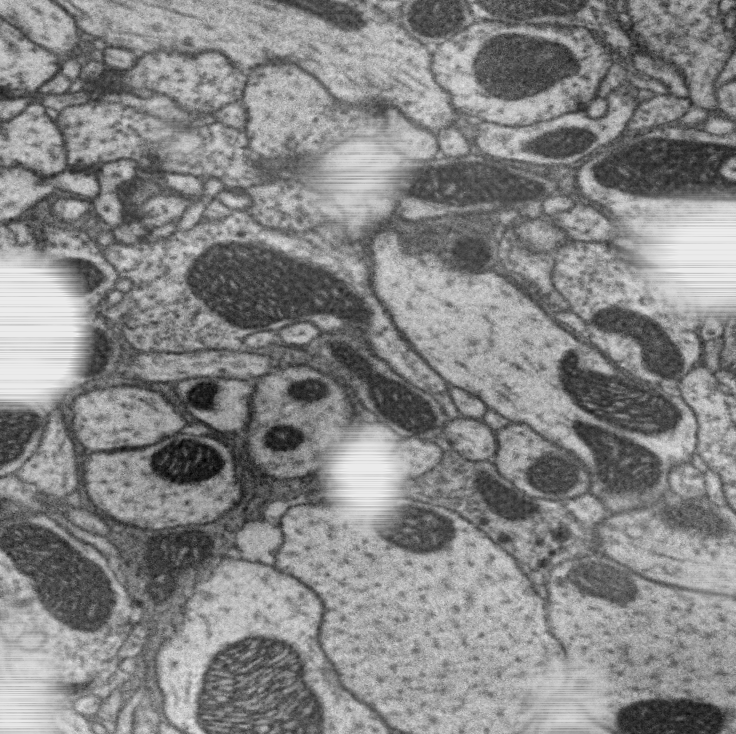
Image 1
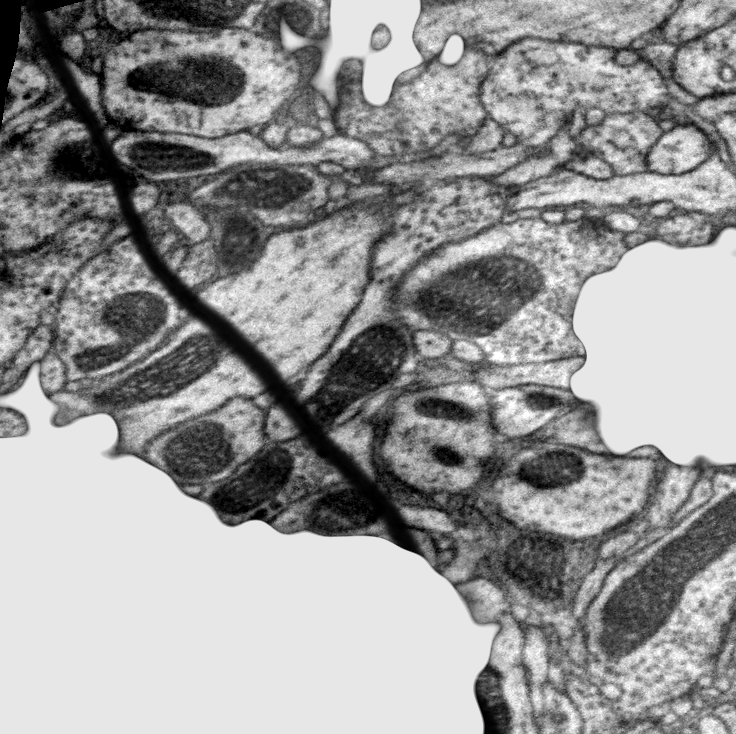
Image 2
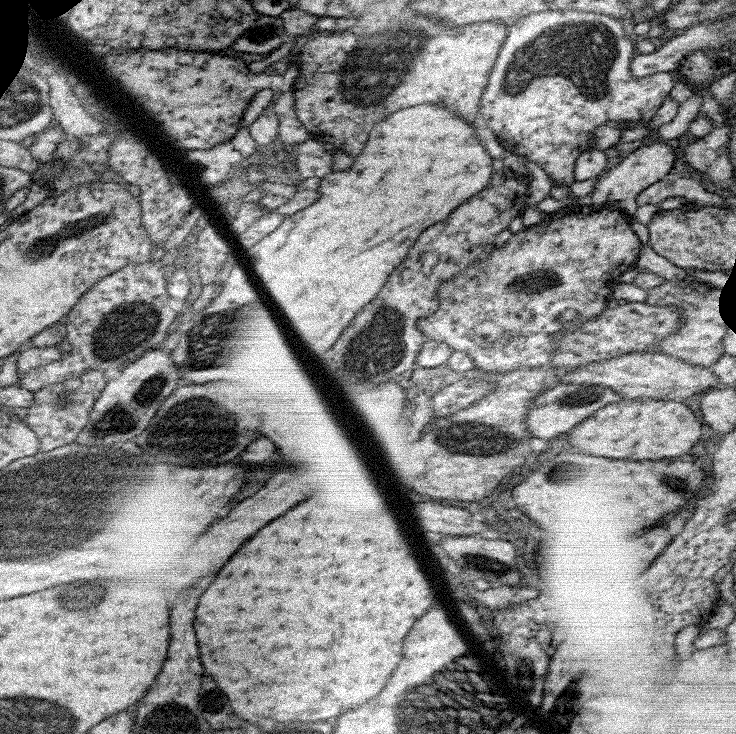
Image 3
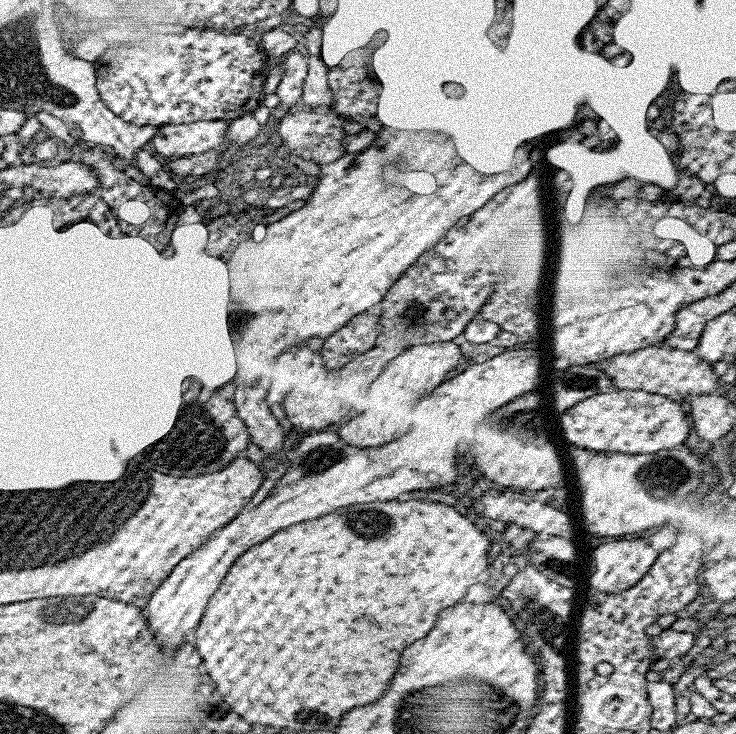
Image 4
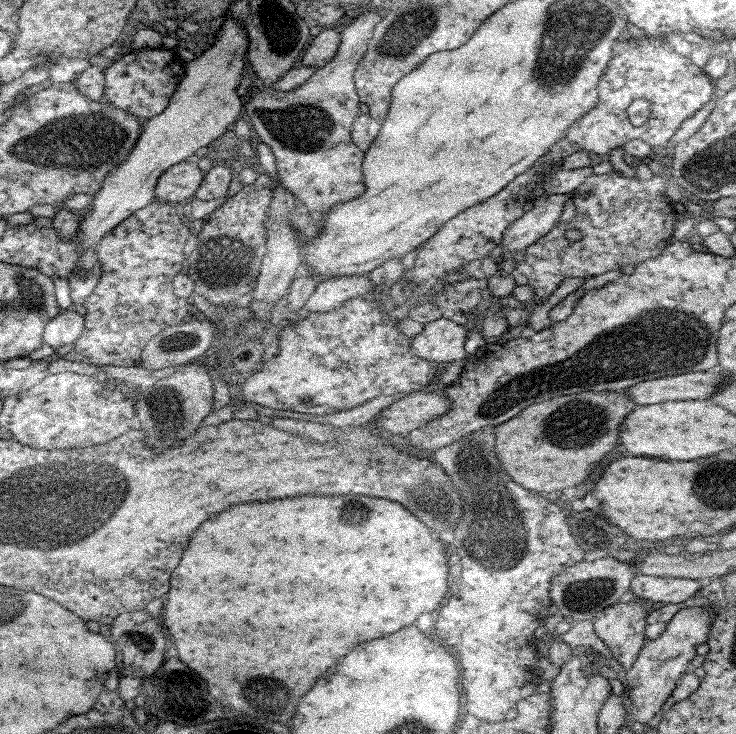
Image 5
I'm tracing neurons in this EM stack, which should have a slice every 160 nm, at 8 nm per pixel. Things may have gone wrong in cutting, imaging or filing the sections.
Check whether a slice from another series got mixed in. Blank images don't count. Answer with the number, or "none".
none

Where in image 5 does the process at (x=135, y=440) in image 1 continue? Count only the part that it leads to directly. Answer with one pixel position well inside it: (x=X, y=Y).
(x=676, y=431)

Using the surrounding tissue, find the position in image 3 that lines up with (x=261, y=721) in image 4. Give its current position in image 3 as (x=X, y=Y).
(x=254, y=711)

